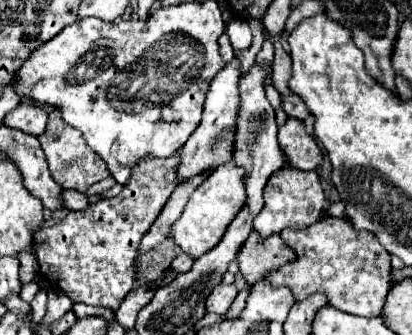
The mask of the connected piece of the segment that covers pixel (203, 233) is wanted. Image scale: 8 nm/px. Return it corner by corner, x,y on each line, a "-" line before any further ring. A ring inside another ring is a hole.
227,162
227,166
219,166
219,170
213,170
211,176
205,178
205,182
191,194
181,218
171,228
171,236
175,244
193,260
197,260
199,256
209,252
213,246
217,246
231,218
235,218
235,214
243,208
243,204
245,204
243,170

